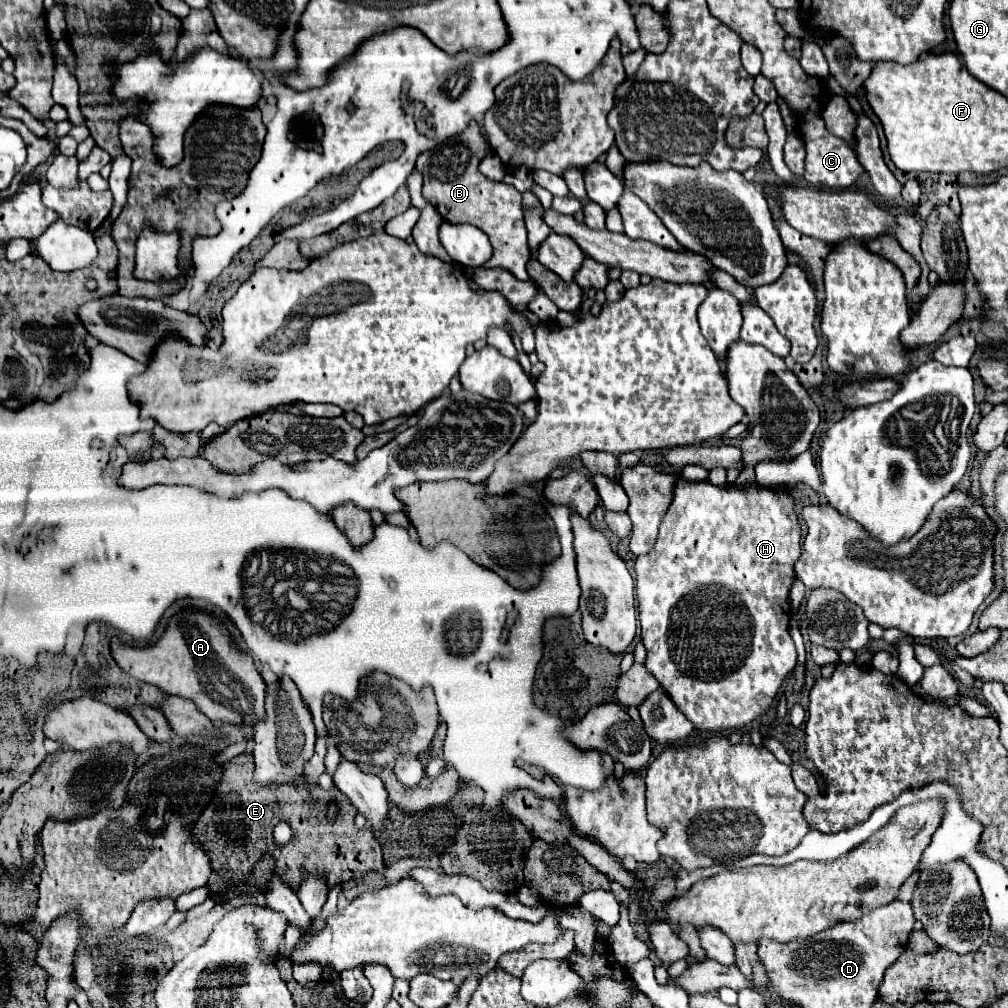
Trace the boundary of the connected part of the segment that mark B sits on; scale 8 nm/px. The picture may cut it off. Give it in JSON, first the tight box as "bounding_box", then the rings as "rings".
{"bounding_box":[417,120,531,280],"rings":[[[475,120],[457,134],[447,138],[437,148],[419,154],[417,170],[425,176],[423,180],[423,196],[431,206],[439,210],[443,220],[453,224],[463,224],[461,216],[465,216],[467,224],[481,228],[493,246],[493,258],[485,262],[483,268],[503,268],[511,272],[517,280],[531,280],[525,272],[525,264],[531,258],[531,248],[527,244],[527,230],[523,222],[521,210],[521,194],[503,182],[493,182],[479,172],[479,162],[489,154],[489,144],[485,142],[481,128]]]}

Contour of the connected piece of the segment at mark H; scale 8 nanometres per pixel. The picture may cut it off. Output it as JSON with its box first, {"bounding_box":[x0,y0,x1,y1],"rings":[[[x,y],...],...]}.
{"bounding_box":[635,478,801,732],"rings":[[[677,478],[673,490],[673,502],[659,526],[659,538],[653,550],[635,560],[635,596],[639,602],[639,622],[641,622],[641,638],[647,648],[645,666],[657,678],[661,688],[665,688],[677,708],[695,724],[699,730],[725,732],[739,726],[749,724],[757,716],[765,714],[773,704],[783,680],[797,664],[797,650],[789,636],[789,590],[795,582],[793,564],[801,556],[801,528],[799,516],[795,512],[795,498],[787,490],[755,486],[755,488],[719,488],[711,482],[689,482],[685,478]]]}

